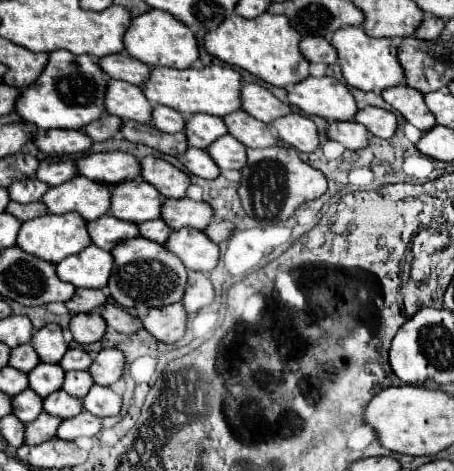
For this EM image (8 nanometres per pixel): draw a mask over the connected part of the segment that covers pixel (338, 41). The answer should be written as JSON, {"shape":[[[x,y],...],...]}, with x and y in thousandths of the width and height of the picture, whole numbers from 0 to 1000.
{"shape":[[[764,55],[733,72],[729,98],[742,106],[742,132],[764,183],[804,195],[839,195],[848,187],[892,178],[888,149],[874,132],[874,102],[861,93],[857,81],[813,81],[795,59]]]}

